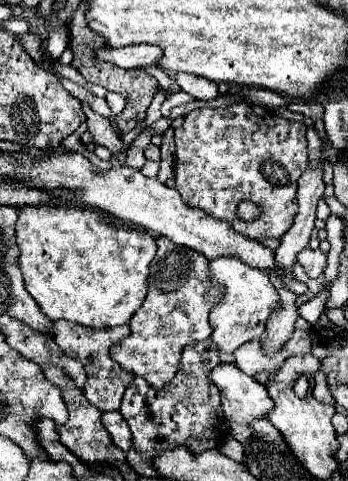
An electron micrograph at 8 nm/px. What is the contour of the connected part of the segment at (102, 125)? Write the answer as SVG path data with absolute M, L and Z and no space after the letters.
M84 103L84 113L86 113L86 119L88 119L88 131L92 133L94 137L94 143L98 145L104 145L112 155L120 155L124 151L124 145L118 137L118 133L114 131L112 123L108 117L102 117L102 115L96 115L86 103Z

